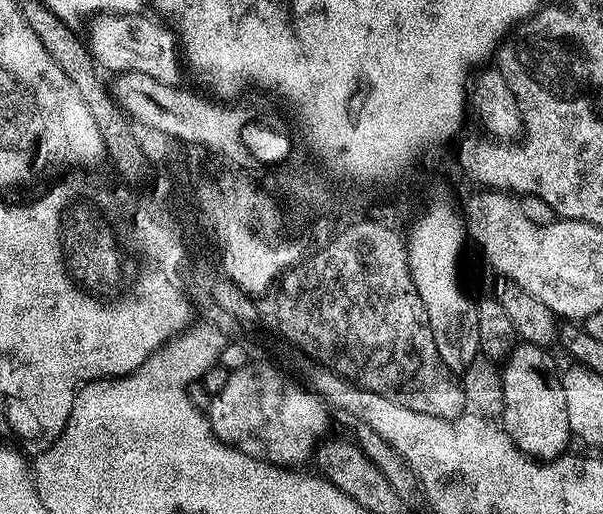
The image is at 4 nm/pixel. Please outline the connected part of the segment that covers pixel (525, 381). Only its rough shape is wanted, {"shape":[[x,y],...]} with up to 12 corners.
{"shape":[[536,344],[502,365],[502,431],[527,456],[572,443],[561,368]]}

